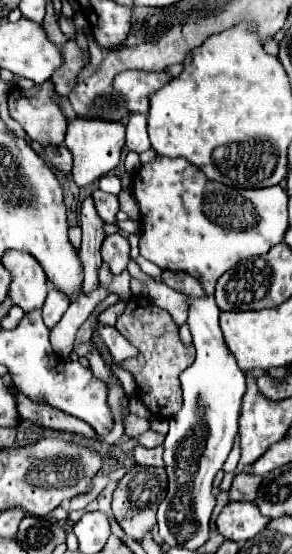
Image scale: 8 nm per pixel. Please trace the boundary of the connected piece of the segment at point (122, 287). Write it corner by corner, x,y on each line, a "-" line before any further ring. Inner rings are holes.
103,264
103,268
99,270
99,283
105,287
110,294
117,294
120,301
128,301
132,298
130,288
131,276
127,270
123,271
121,275
109,276
109,268

